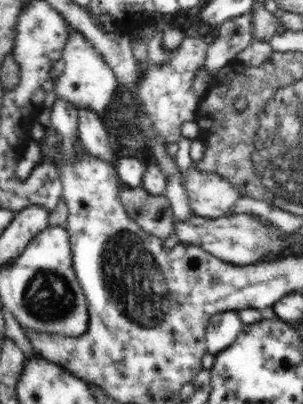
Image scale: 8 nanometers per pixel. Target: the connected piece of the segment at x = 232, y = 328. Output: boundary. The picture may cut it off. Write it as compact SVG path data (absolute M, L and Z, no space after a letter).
M238 311L215 313L209 317L206 326L206 350L216 355L233 344L242 324Z

